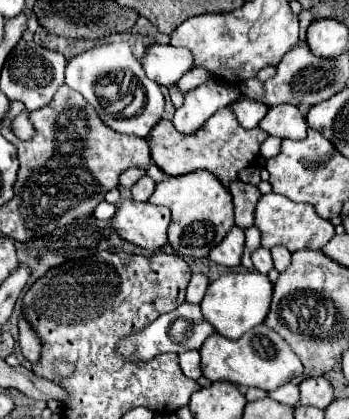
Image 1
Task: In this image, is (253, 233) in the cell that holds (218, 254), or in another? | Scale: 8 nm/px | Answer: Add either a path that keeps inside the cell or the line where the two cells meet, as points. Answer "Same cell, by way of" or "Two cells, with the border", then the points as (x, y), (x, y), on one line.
Two cells, with the border (241, 268), (241, 259), (243, 256), (245, 246), (244, 230)

